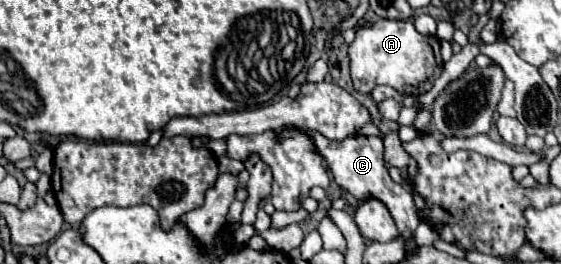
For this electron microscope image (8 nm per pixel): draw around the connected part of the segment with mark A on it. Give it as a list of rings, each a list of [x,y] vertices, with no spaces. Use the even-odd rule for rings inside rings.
[[[381,18],[371,26],[357,28],[355,40],[349,46],[349,70],[353,88],[361,94],[369,94],[375,86],[387,84],[395,90],[419,96],[431,88],[443,70],[439,38],[419,34],[411,20],[397,22]]]

